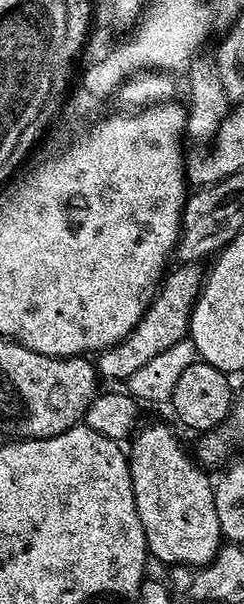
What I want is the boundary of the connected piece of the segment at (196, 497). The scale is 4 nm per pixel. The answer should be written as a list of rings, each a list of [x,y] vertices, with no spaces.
[[[161,422],[144,426],[132,435],[127,457],[135,508],[143,524],[149,554],[161,562],[169,562],[170,567],[206,566],[223,545],[213,499],[214,483],[211,478],[209,482],[205,475],[208,473],[198,465],[190,451],[189,454],[185,451],[171,427]]]

